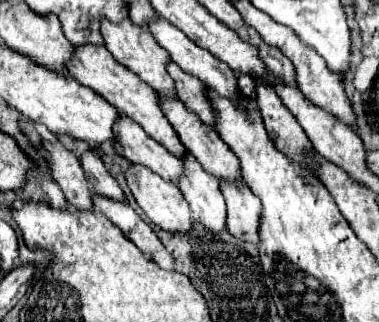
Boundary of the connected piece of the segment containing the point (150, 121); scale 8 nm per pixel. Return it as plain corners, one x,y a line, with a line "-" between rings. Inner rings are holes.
85,44
85,46
77,46
73,58
69,60
69,72
71,76
81,82
83,86
89,86
91,90
95,90
99,96
103,96
111,106
115,106
119,112
125,112
133,122
137,122
153,140
157,140
159,144
163,144
173,156
183,158
185,156
185,146
181,144
181,140
177,138
177,132
173,130
173,126
169,124
169,120
165,118
163,110
161,110
161,98
155,90
151,90
137,74
133,74
129,68
121,66
107,48
103,46
93,46
93,44

